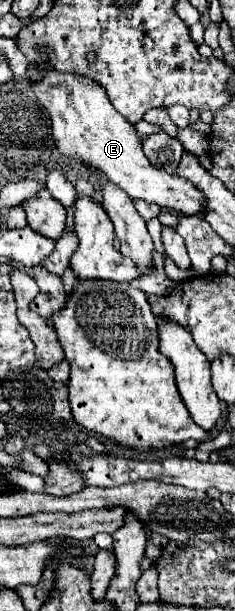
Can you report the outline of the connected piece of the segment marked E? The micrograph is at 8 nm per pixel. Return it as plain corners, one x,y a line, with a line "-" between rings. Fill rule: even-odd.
47,66
45,72
41,72
41,80
33,82
31,88
51,114
53,138
59,154
81,160
103,172
109,182
117,184
133,200
141,198
169,210
177,210
185,216
193,216
203,210
201,192
197,192
193,184
149,164
141,150
141,138
123,116
113,112
113,104
109,104
109,96
105,96
105,88
101,88
101,84
85,76
75,76
73,72
61,74
59,70

